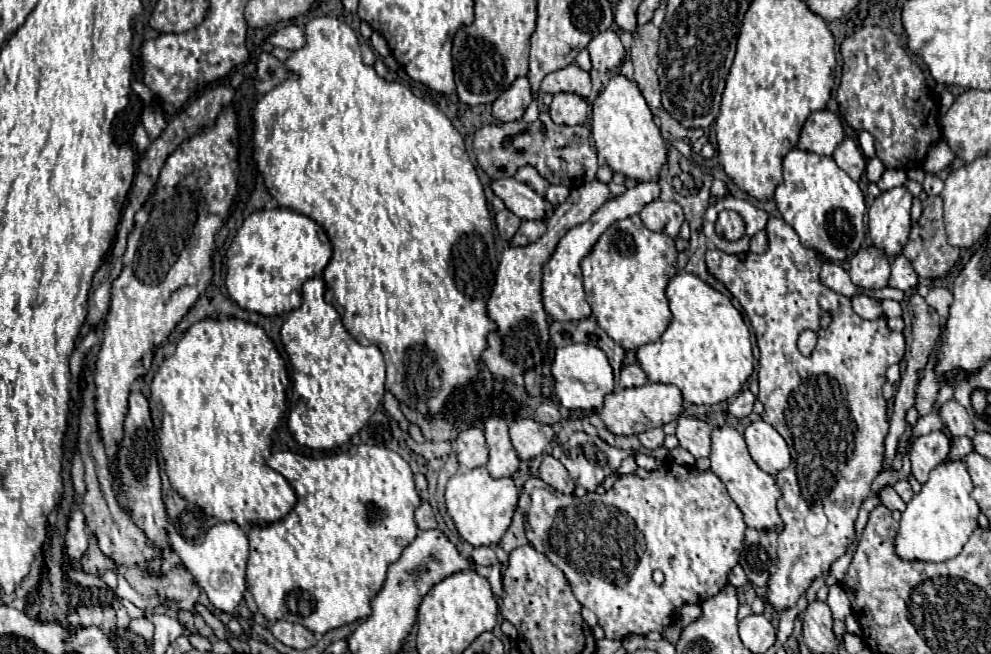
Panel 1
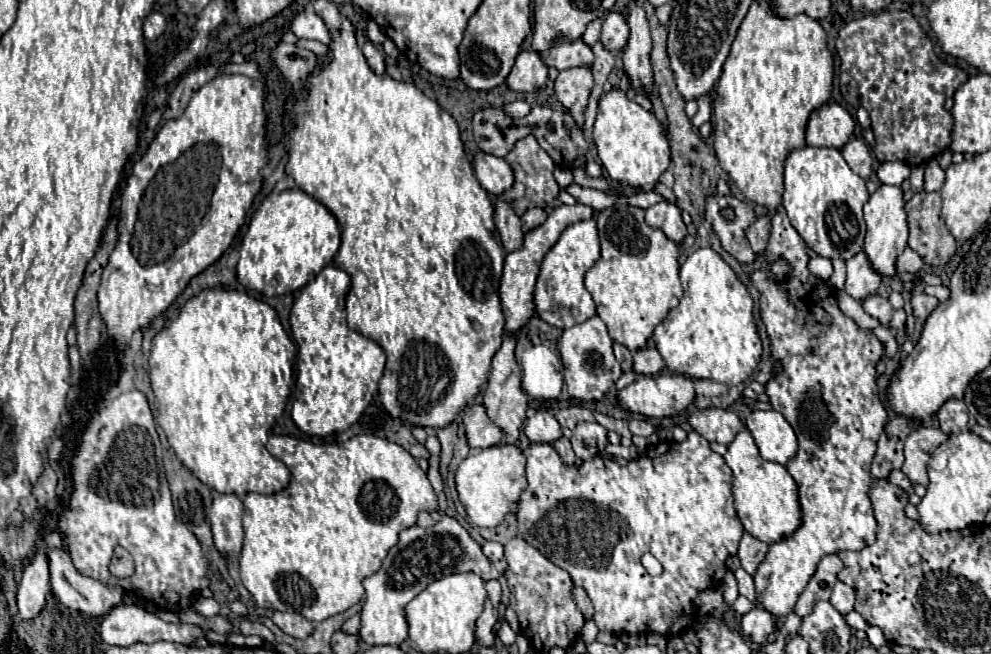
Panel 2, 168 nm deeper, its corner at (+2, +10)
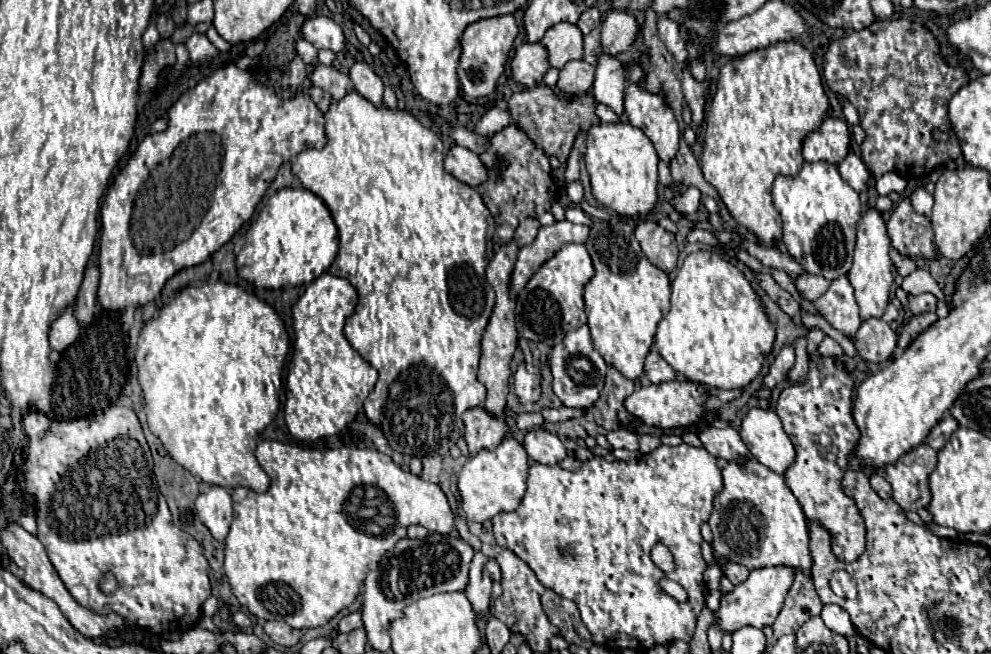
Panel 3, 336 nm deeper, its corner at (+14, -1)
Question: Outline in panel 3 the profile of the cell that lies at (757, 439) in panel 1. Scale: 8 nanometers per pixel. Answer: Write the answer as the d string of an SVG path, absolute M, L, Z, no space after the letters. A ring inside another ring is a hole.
M752 408L742 420L740 436L754 458L776 474L784 474L796 452L774 410Z

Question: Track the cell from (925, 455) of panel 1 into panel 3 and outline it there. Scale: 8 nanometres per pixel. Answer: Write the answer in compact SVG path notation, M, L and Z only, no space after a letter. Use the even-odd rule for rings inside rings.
M920 444L904 454L896 464L886 466L884 478L892 486L894 502L904 510L920 510L930 504L928 476L936 466L936 450Z

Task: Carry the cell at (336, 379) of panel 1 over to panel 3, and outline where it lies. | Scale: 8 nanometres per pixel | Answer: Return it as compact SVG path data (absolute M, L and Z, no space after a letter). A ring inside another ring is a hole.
M324 272L314 282L308 284L304 296L292 308L296 340L294 340L294 352L288 364L288 376L286 376L286 388L284 388L286 390L284 418L290 434L298 440L318 440L324 436L338 434L348 422L356 418L370 390L374 390L378 372L366 360L362 360L362 356L344 338L346 318L354 314L356 304L358 304L358 292L354 290L354 286L346 278L338 278Z

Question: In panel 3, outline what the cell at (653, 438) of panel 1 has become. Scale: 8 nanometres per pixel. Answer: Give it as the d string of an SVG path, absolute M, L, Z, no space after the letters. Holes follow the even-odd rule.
M614 430L614 432L608 432L606 434L608 438L608 444L612 448L626 448L626 450L638 450L638 436L630 430Z

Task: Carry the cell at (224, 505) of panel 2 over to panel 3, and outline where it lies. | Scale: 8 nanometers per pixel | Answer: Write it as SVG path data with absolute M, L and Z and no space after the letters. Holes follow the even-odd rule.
M204 486L195 501L195 510L216 540L224 540L232 524L230 492L222 486Z

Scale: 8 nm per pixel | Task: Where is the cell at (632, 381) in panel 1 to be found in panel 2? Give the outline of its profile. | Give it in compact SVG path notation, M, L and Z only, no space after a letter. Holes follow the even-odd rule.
M648 343L648 347L644 347L644 349L634 353L634 363L632 363L634 373L656 375L662 369L664 369L664 361L662 361L660 353L656 351L656 347L652 343Z

